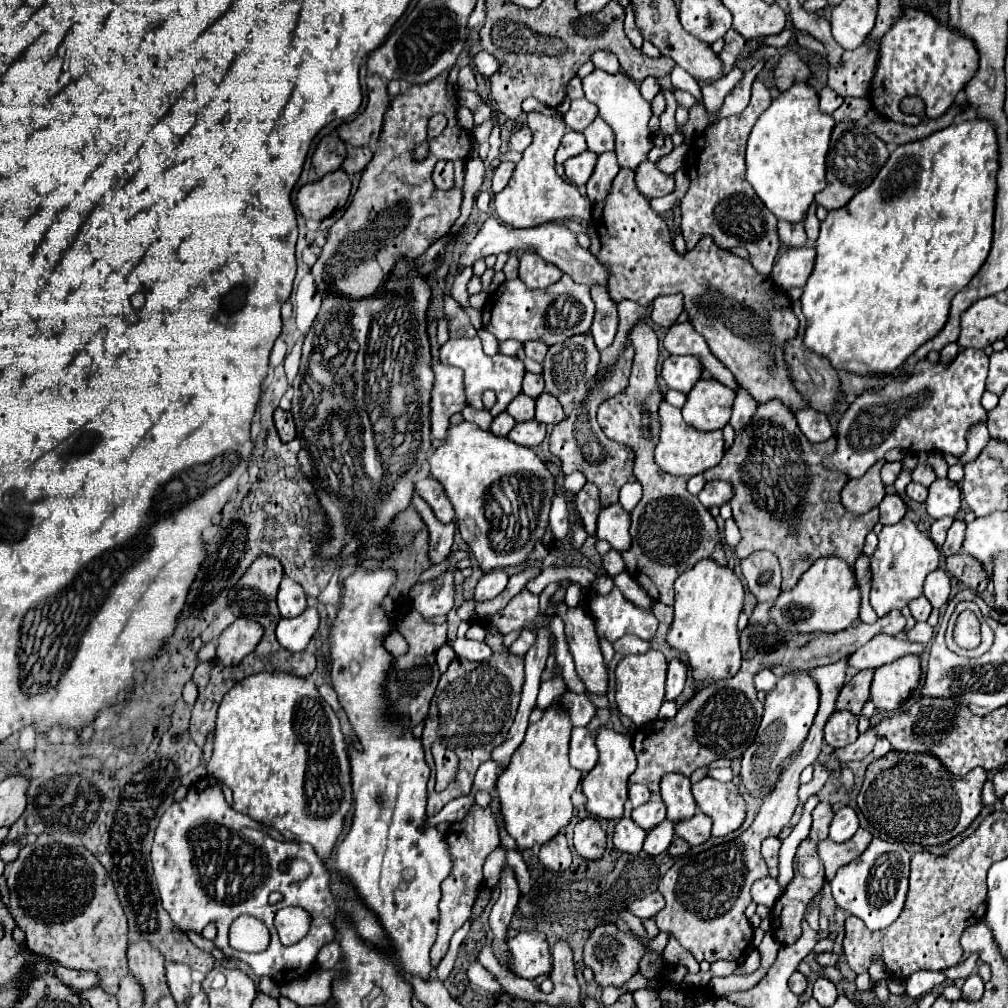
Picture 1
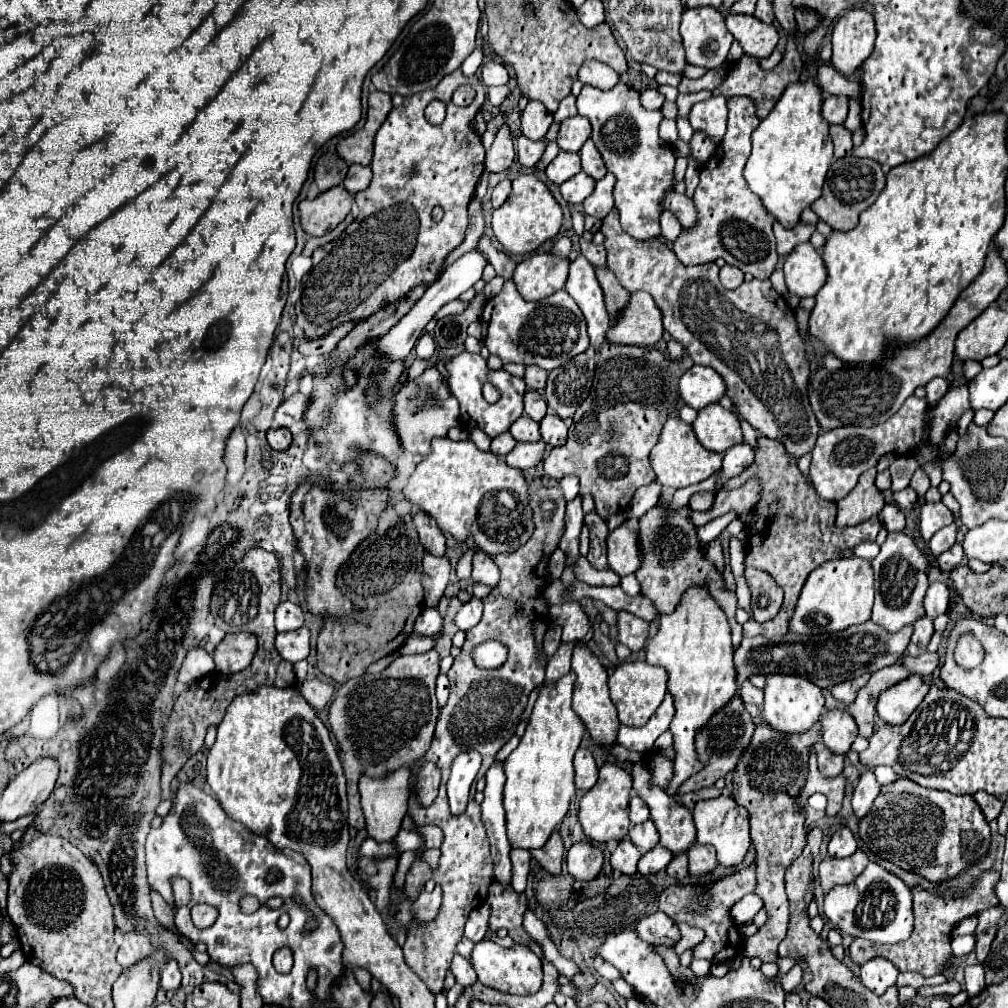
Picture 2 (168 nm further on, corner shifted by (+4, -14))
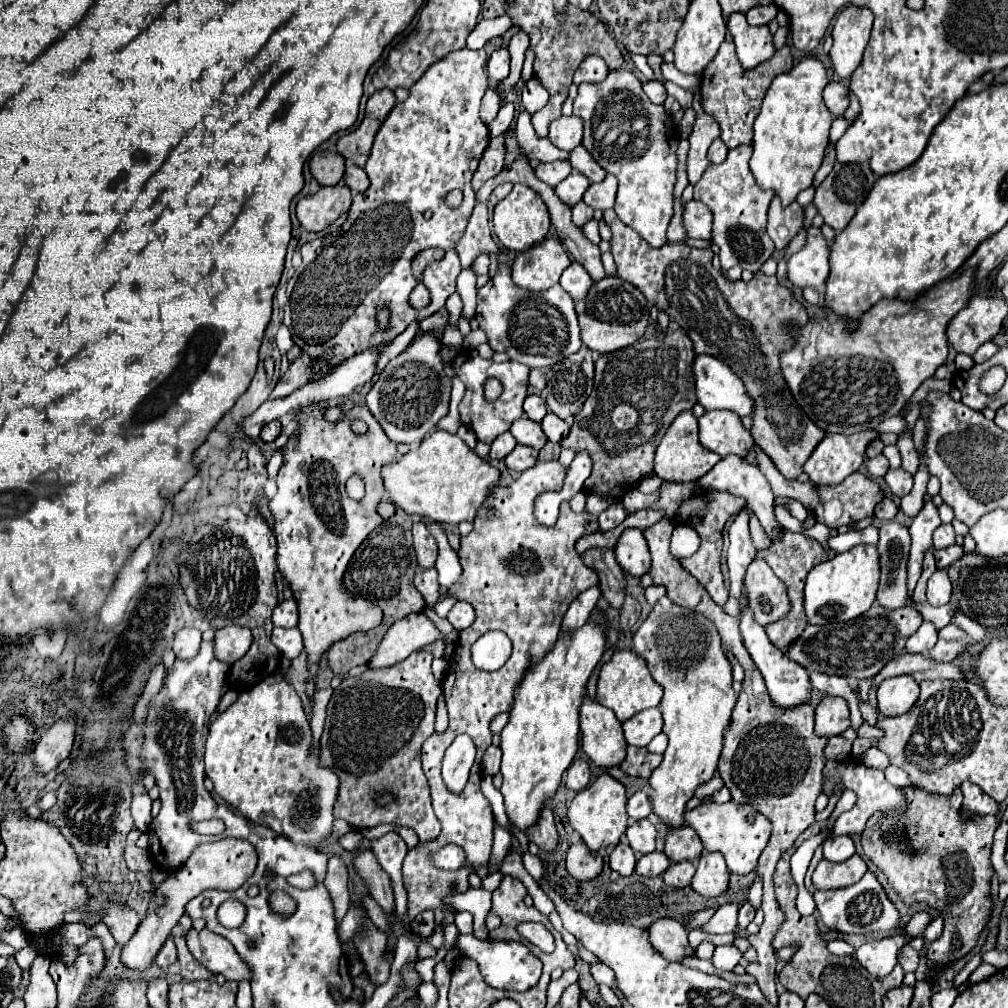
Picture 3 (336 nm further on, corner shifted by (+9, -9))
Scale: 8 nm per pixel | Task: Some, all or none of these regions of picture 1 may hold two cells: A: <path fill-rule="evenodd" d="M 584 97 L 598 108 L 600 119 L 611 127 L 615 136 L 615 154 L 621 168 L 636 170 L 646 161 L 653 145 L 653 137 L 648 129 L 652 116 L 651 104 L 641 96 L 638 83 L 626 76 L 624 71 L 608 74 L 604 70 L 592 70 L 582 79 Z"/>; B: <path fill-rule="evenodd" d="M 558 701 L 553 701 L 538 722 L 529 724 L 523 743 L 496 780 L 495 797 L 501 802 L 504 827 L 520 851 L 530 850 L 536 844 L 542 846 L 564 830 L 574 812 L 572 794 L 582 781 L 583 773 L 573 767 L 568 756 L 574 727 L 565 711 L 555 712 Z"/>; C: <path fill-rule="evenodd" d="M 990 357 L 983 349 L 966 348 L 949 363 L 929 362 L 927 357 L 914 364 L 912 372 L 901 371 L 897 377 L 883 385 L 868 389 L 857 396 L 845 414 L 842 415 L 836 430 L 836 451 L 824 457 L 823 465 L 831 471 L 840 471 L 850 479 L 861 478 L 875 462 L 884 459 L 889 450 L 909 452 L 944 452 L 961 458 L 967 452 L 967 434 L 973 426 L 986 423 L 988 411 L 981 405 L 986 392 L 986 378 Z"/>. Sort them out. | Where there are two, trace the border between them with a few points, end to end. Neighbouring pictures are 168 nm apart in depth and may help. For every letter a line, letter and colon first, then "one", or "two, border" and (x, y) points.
A: one
B: one
C: one

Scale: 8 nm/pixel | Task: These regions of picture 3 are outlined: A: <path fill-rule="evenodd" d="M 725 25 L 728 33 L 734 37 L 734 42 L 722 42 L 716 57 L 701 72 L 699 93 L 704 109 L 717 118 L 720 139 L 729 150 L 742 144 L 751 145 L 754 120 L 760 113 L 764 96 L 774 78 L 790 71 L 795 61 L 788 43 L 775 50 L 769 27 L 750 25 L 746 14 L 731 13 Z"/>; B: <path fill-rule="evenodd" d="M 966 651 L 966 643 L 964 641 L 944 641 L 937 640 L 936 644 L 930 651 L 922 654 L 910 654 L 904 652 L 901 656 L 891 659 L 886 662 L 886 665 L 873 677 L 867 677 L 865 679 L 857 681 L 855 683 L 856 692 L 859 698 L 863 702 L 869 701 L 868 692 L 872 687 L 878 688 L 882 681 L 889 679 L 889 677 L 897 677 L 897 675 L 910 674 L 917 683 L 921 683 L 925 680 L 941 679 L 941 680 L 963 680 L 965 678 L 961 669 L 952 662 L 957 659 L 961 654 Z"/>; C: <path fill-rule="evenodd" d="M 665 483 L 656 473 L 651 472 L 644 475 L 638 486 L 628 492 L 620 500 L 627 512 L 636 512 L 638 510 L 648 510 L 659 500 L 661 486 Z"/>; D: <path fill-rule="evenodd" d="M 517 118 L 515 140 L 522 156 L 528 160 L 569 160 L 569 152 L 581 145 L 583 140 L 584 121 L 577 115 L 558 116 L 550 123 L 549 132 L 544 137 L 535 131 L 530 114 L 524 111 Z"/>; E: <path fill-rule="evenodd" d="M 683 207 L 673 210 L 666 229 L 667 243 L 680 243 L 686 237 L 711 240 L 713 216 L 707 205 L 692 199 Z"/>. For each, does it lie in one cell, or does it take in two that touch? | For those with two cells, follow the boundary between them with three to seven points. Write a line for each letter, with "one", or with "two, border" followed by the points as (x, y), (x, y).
A: two, border (733, 43), (736, 56), (744, 68), (752, 68), (771, 57), (775, 50)
B: two, border (927, 652), (928, 656), (933, 660), (951, 662)
C: two, border (636, 486), (645, 493), (660, 488)
D: two, border (546, 136), (558, 147), (568, 152)
E: two, border (683, 208), (681, 211), (681, 224), (687, 236)

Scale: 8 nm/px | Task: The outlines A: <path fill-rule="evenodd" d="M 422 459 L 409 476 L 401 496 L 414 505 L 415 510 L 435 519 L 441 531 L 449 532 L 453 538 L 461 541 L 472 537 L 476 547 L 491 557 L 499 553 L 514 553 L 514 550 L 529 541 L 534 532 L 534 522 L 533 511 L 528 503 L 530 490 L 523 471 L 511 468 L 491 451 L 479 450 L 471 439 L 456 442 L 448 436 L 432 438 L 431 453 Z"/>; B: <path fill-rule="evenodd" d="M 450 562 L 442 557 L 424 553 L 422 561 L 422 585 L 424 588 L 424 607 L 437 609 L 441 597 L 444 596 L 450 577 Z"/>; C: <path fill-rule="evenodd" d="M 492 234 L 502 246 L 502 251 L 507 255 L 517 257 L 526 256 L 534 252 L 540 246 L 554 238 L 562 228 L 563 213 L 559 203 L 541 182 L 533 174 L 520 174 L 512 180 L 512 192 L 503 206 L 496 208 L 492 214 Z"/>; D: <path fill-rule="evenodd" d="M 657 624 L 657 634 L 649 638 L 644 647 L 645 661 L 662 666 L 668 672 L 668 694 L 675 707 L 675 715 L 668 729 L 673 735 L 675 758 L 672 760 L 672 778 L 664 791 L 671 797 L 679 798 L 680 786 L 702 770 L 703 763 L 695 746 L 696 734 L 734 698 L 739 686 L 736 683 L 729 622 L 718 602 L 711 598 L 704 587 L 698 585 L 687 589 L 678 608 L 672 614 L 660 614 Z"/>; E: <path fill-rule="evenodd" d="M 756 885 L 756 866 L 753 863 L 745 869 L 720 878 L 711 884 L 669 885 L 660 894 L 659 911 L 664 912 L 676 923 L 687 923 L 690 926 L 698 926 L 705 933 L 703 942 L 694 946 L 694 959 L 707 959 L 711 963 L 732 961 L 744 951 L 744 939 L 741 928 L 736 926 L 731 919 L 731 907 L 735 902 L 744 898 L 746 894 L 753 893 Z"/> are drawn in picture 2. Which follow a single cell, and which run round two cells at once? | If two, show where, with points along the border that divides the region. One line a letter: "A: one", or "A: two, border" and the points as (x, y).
A: one
B: one
C: one
D: one
E: one

